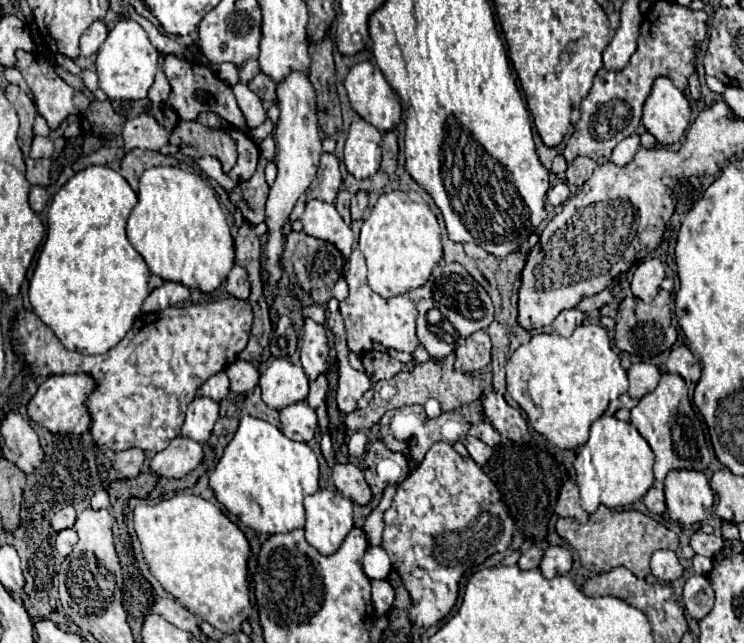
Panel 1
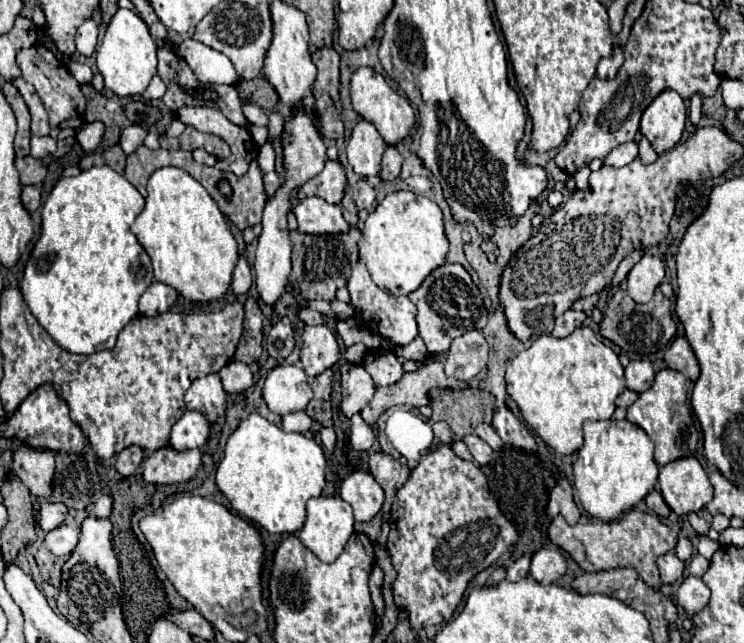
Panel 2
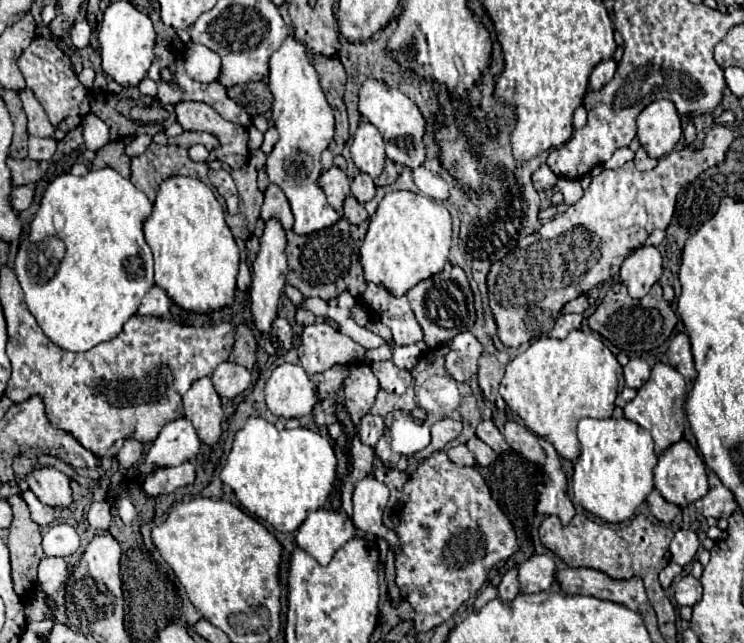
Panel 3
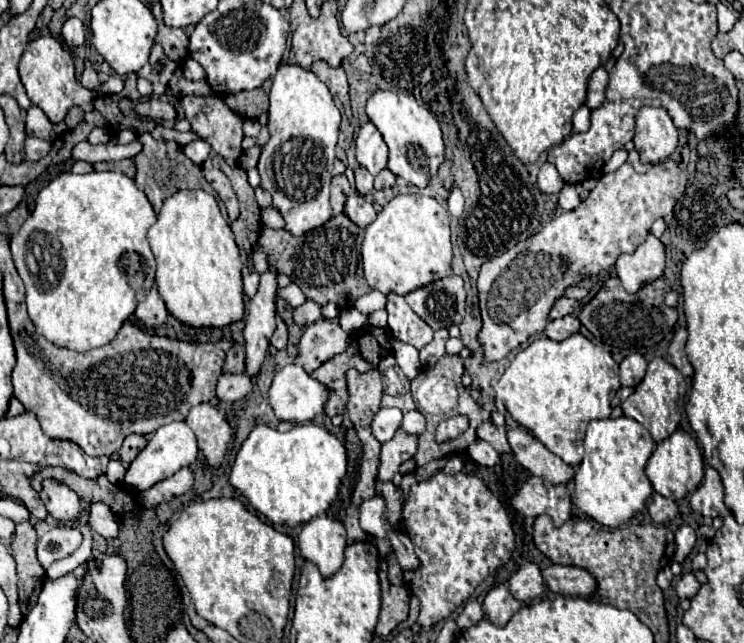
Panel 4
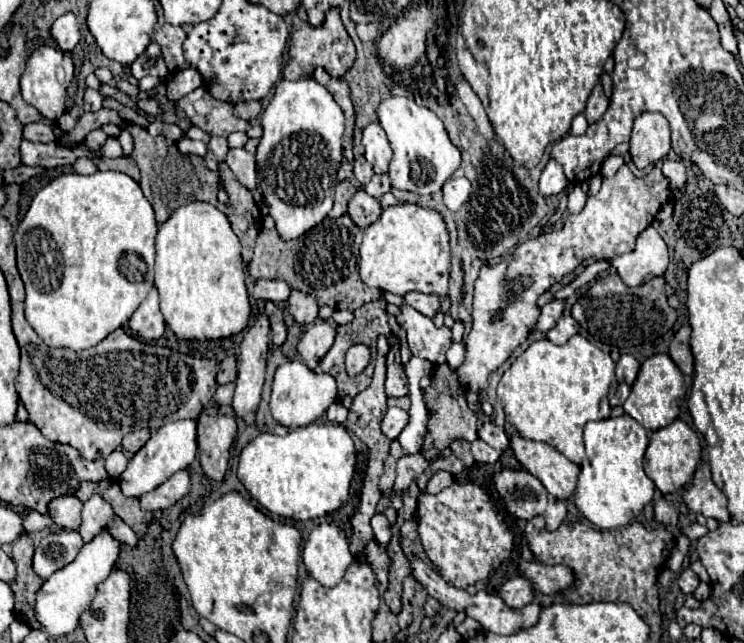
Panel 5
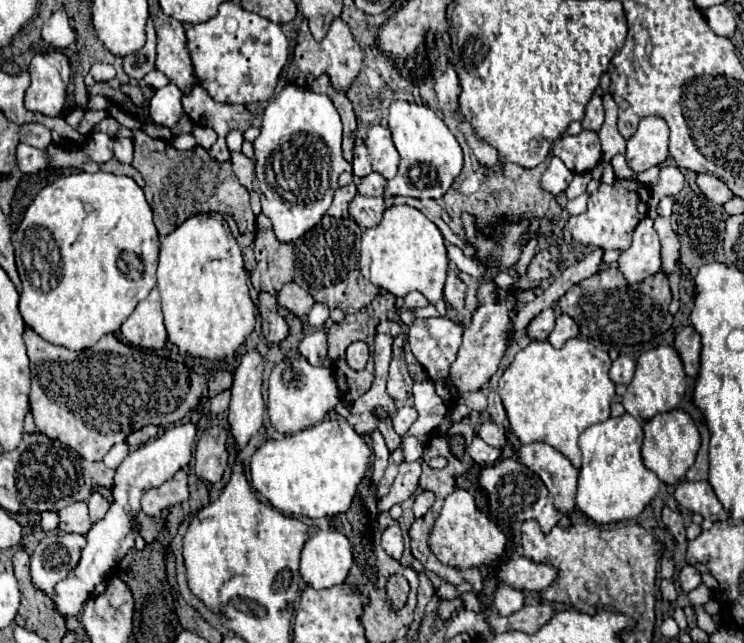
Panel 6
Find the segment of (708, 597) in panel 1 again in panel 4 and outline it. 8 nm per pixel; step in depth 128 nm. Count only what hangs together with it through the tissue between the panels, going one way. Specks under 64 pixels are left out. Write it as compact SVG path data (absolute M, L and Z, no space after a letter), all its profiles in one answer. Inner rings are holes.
M692 572L680 576L678 586L676 586L676 594L678 594L680 598L694 598L698 590L700 590L700 582L696 580L696 576L694 576Z

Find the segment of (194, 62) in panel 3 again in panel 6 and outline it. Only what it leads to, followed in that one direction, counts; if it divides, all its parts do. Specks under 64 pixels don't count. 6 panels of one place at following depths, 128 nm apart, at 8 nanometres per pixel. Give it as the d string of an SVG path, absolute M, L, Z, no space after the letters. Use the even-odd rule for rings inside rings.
M166 84L164 88L156 90L148 106L152 122L158 126L172 128L172 124L178 122L178 118L184 114L180 100L182 100L182 90L174 84Z

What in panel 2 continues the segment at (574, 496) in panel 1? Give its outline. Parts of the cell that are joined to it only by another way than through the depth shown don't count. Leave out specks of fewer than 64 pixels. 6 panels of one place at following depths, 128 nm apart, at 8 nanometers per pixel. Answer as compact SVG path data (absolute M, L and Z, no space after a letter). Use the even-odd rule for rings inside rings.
M568 480L556 482L556 486L552 488L548 500L548 515L555 517L556 514L562 514L566 518L568 524L576 524L580 518L580 510L572 500L572 486Z

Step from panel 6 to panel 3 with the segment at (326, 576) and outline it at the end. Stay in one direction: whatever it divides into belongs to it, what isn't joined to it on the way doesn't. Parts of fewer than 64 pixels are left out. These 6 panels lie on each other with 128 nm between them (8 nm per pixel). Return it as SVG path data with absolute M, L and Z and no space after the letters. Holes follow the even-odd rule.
M314 510L298 528L296 544L320 564L328 564L336 550L356 536L358 530L344 512Z

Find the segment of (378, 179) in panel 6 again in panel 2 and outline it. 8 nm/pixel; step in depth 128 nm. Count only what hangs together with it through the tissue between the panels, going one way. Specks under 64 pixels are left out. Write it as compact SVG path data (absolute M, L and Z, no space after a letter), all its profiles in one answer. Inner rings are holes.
M388 146L386 152L384 152L384 158L382 158L380 178L382 178L384 182L394 180L394 178L400 174L400 166L402 166L402 156L398 154L398 150L396 150L394 146Z

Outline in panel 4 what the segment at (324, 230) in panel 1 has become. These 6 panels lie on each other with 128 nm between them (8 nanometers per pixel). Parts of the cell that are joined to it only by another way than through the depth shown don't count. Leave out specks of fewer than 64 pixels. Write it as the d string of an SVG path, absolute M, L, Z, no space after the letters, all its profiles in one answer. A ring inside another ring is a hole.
M280 64L276 76L272 78L270 88L270 108L268 108L268 130L270 140L262 148L260 160L258 160L258 174L260 174L260 186L272 196L272 208L276 208L292 236L302 236L304 232L318 228L320 224L328 222L332 218L330 208L330 180L332 172L328 166L334 166L336 160L336 142L338 142L338 130L340 130L342 114L336 108L330 90L324 82L318 80L318 76L310 70L302 70L300 66Z

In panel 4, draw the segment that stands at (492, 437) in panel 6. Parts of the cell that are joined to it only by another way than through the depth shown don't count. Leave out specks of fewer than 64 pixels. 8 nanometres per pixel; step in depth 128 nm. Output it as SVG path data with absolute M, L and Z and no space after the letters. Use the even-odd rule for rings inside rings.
M484 422L478 426L478 438L486 440L492 444L492 448L496 452L508 452L510 450L510 444L506 440L506 428L504 426L496 426L492 422Z

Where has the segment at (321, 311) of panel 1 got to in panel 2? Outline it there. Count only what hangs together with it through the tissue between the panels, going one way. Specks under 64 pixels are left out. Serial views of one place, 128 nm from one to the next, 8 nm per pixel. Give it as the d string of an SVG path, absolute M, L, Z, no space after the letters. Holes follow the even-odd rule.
M302 308L302 310L298 312L298 316L300 316L300 320L302 320L304 324L310 324L310 326L316 326L316 324L322 324L322 322L324 322L324 320L322 320L322 314L316 312L316 310L312 310L312 308Z

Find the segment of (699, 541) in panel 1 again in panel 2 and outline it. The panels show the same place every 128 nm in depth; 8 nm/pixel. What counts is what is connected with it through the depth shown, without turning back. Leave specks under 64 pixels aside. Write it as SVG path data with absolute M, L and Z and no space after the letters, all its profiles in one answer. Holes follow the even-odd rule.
M702 536L702 538L700 538L700 542L698 542L698 548L696 548L696 550L698 550L706 560L710 560L710 558L712 558L712 554L718 550L718 546L720 546L718 542L710 540L708 536Z

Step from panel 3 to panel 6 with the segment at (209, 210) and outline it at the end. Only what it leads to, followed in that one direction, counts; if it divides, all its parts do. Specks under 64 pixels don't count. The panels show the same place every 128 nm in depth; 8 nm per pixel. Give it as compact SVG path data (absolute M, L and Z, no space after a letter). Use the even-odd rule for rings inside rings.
M216 214L192 216L172 234L160 240L158 290L162 296L168 340L194 358L206 358L210 362L226 360L246 342L256 326L256 306L248 294L248 272L242 262L240 246L236 244L224 220Z

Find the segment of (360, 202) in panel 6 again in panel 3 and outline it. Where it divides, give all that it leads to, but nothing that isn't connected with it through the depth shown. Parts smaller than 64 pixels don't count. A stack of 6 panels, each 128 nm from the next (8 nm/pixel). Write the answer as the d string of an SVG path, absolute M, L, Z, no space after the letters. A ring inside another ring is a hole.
M350 194L344 202L344 218L350 222L350 224L362 224L368 220L368 212L366 208Z

